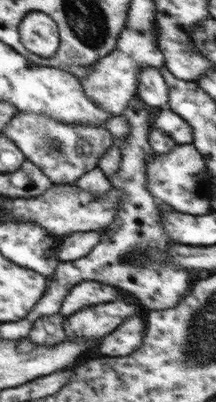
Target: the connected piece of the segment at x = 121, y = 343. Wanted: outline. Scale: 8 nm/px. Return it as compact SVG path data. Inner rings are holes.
M141 315L128 317L121 325L108 333L107 337L101 339L97 349L101 355L111 355L111 357L129 355L141 345L143 333L145 333L145 323Z

